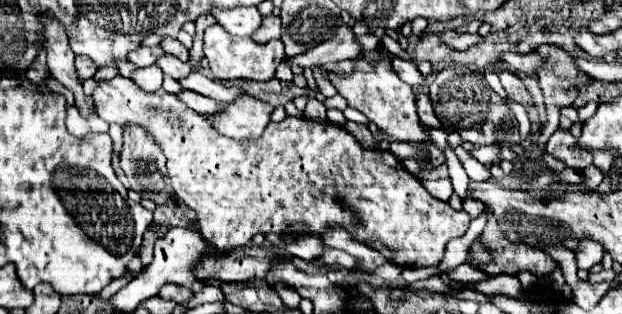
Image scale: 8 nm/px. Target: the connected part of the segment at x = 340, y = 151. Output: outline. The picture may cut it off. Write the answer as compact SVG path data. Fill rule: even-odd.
M122 75L100 81L92 99L96 113L104 121L120 127L136 123L158 139L168 159L166 165L176 197L198 213L204 239L220 249L244 247L256 233L320 235L330 223L344 223L344 229L352 233L352 237L380 251L390 263L400 267L432 267L440 263L446 241L462 237L470 225L470 215L466 211L454 211L448 203L434 199L390 151L362 149L362 145L340 125L286 117L280 123L272 121L258 139L230 139L212 127L208 115L190 111L176 95L170 95L164 89L146 93ZM358 217L362 219L362 225L354 225Z

